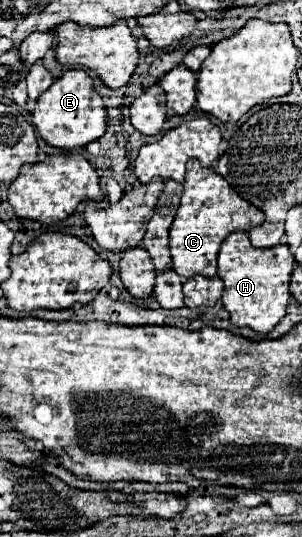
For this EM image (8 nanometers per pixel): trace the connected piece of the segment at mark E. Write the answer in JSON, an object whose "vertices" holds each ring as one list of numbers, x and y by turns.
{"vertices":[[67,70,61,78,57,78,53,86,35,102,35,110,31,114,39,136,49,146,61,150,85,148,89,142,99,140,107,130,107,110,85,70]]}

